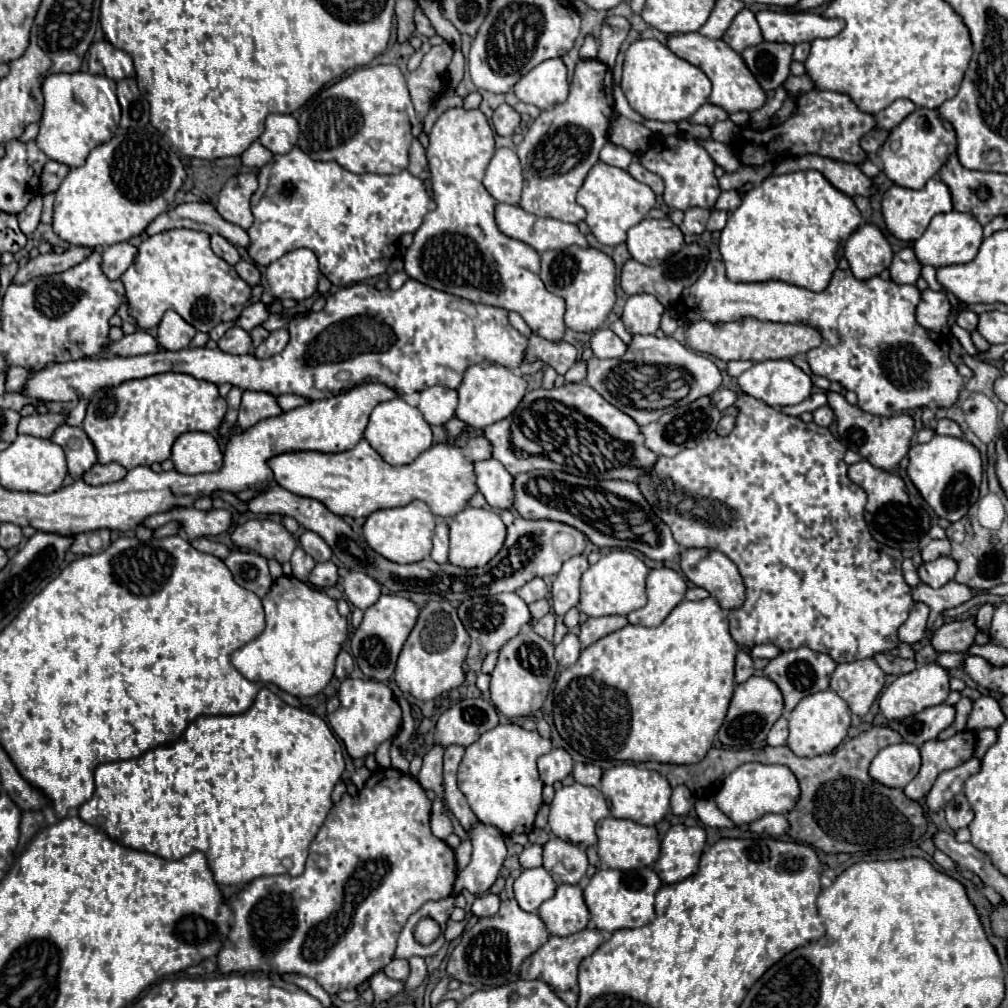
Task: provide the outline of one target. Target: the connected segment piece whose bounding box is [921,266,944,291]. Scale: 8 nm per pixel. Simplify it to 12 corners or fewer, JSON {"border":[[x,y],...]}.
{"border":[[923,266],[921,276],[930,289],[944,291],[936,278],[937,269]]}

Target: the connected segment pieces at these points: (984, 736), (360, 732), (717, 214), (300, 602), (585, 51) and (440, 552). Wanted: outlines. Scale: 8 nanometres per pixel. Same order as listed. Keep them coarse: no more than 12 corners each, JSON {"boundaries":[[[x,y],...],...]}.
{"boundaries":[[[981,730],[975,758],[983,754],[995,744],[997,730]],[[347,678],[333,732],[367,758],[401,728],[387,684]],[[713,210],[707,230],[723,230],[727,212]],[[293,576],[231,654],[251,682],[319,694],[347,640],[337,602]],[[591,36],[585,38],[579,56],[589,60],[597,56],[597,46]],[[437,524],[431,558],[445,564],[449,558],[449,528]]]}

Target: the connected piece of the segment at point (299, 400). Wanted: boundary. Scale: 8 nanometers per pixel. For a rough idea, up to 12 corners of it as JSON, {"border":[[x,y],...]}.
{"border":[[283,394],[277,398],[283,410],[293,410],[311,402],[303,396]]}

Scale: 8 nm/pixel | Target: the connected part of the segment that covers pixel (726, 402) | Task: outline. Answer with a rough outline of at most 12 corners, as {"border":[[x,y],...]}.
{"border":[[721,388],[713,392],[719,410],[735,406],[739,392]]}

